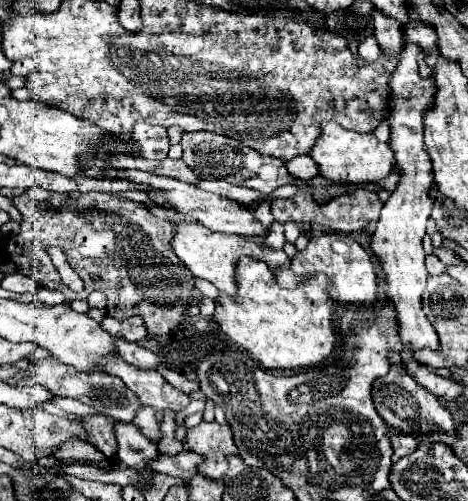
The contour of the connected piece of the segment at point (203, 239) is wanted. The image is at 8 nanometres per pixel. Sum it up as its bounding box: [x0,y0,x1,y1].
[171,220,289,298]

